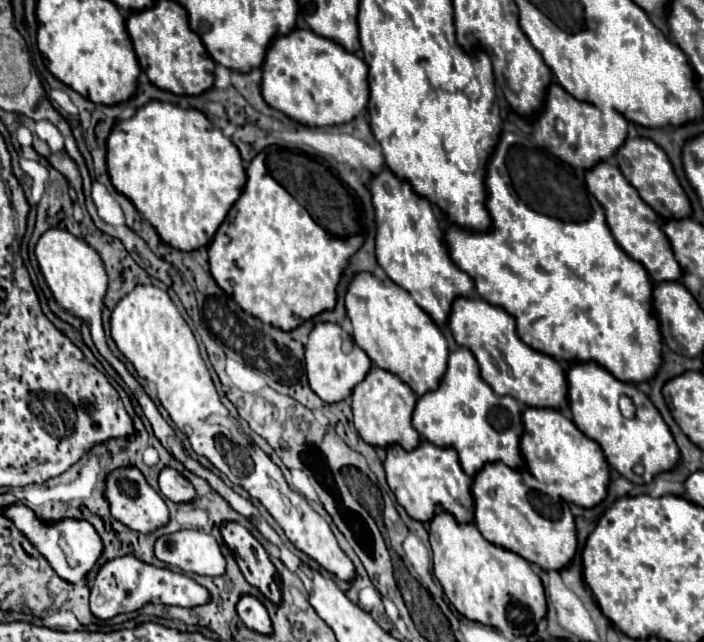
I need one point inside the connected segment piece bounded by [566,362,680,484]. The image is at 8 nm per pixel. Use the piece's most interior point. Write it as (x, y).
(593, 393)

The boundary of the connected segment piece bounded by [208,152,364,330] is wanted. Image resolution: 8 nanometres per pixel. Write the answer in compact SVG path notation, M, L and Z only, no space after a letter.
M260 152L250 162L246 170L248 180L242 190L242 196L234 202L208 246L208 264L216 284L228 296L232 296L242 310L276 328L294 330L304 320L334 308L336 284L340 280L340 274L348 258L362 246L364 240L360 236L340 238L320 228L310 218L310 214L268 174L264 158L264 152Z

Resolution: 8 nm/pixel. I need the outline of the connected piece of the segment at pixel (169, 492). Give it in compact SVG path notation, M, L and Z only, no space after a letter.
M164 468L160 472L160 492L172 502L192 502L196 498L194 486L174 468Z

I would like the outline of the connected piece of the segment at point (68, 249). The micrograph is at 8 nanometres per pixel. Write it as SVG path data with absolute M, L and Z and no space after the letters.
M52 228L52 230L48 230L48 232L44 232L42 236L40 236L40 240L38 240L38 244L36 244L36 250L34 250L34 254L36 254L36 260L38 260L38 264L40 264L40 270L42 270L42 274L44 274L44 280L46 280L46 284L48 284L48 288L52 290L52 294L54 294L54 298L56 298L56 302L66 310L66 312L70 312L70 314L74 314L76 318L80 318L80 320L84 320L88 326L90 326L90 332L92 332L92 340L94 340L94 344L96 344L96 348L98 348L98 352L110 362L110 366L120 374L120 378L126 382L126 386L132 390L132 394L134 394L134 398L138 400L138 404L142 406L142 412L144 412L144 416L148 418L148 422L152 424L152 430L154 430L154 434L156 434L156 438L162 442L162 446L176 458L176 460L180 460L190 472L194 472L196 476L200 476L200 478L204 478L210 486L212 486L212 490L214 492L218 492L238 514L242 514L242 516L246 516L248 520L254 520L254 526L256 528L262 528L260 532L268 538L268 540L276 540L278 538L278 534L274 532L274 530L270 530L270 526L266 524L266 522L262 522L262 516L260 516L260 512L258 512L258 508L250 502L250 500L246 500L246 498L242 498L242 496L238 496L234 490L230 490L214 472L210 472L210 470L206 470L206 468L202 468L198 462L190 462L190 456L184 452L184 448L182 448L182 444L180 442L174 442L174 430L170 428L170 424L160 416L160 412L158 412L158 408L156 408L156 404L150 400L150 396L142 390L142 386L128 374L128 370L122 366L122 362L108 350L108 344L106 344L106 336L104 336L104 328L102 328L102 298L104 298L104 294L106 294L106 284L108 284L108 278L106 278L106 272L104 272L104 264L102 264L102 258L98 256L98 252L94 252L84 240L80 240L80 238L76 238L76 236L72 236L70 232L66 232L66 230L56 230L56 228Z

